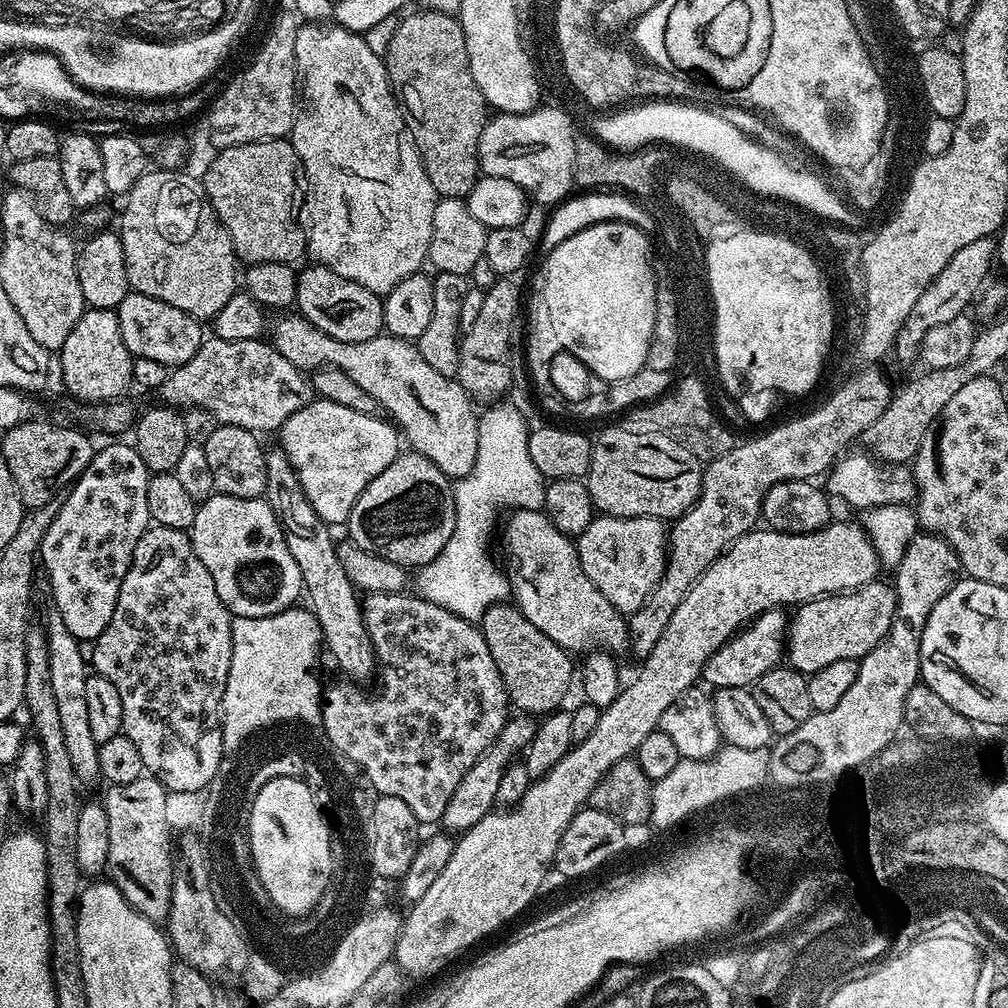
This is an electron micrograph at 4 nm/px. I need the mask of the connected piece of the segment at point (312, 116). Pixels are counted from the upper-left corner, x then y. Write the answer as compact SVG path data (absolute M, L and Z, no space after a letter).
M304 22L298 30L298 38L294 38L294 58L296 59L296 74L298 88L308 99L308 105L299 109L296 124L290 133L294 150L300 159L303 179L306 181L306 252L313 261L346 278L350 282L358 282L358 286L366 286L374 295L381 298L387 296L402 278L410 278L410 274L421 271L425 267L430 250L430 234L434 230L434 206L437 194L430 178L424 169L420 151L416 148L413 133L410 131L409 121L402 111L401 101L388 80L388 71L383 59L374 54L363 35L352 32L349 28L339 28L336 24L327 22Z

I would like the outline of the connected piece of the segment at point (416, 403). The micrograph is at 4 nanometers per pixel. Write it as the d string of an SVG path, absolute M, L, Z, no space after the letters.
M284 314L270 328L270 343L295 368L315 370L322 367L342 370L366 394L372 395L381 409L394 421L411 451L420 453L449 478L468 476L478 454L478 412L472 409L473 397L460 385L459 379L438 374L411 340L381 334L370 342L338 342L322 334L299 314Z

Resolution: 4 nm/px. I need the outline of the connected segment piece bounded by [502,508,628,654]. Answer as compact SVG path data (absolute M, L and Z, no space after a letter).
M518 508L511 513L512 516L508 521L503 521L502 532L504 528L504 564L502 560L502 568L508 578L508 587L510 589L511 599L514 601L515 606L519 608L520 612L529 619L530 622L542 631L543 634L557 643L564 651L569 654L587 654L593 650L603 650L613 654L620 654L620 651L625 651L628 648L628 622L625 613L619 612L612 603L607 600L602 594L602 590L598 590L594 586L594 582L590 582L590 578L586 578L586 574L582 570L582 562L580 555L576 553L576 546L573 537L562 534L558 530L558 526L554 526L554 522L550 522L550 518L543 510L534 508Z

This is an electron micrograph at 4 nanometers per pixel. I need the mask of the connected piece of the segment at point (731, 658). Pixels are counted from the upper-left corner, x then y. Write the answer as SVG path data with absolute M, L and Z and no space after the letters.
M771 608L751 621L747 626L739 629L732 639L722 645L706 662L702 673L702 680L709 689L718 688L746 688L751 689L752 683L762 674L781 663L786 652L786 633L789 617L778 608Z

